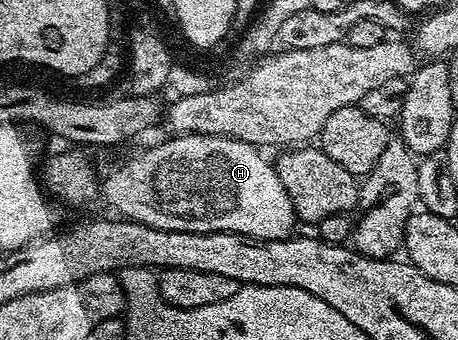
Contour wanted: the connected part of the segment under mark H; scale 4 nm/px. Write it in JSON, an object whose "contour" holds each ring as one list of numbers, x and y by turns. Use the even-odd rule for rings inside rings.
{"contour":[[182,133,179,135,169,136,169,141,164,141,161,145,156,145,153,149,140,149,133,157,128,157,121,163,117,169,112,169,108,173,108,178,103,178,102,193,104,189,104,197,117,209,121,218,137,221,143,225,149,225,155,229,162,231,182,231,183,233,241,233,242,235,250,235,257,237,263,241,273,241,274,239,282,239,289,236,293,232,292,229,298,225,298,218,294,207,290,203,290,195,286,195,286,191,282,187,282,183,276,174,275,164,271,160,267,161,263,157,261,150,255,145,248,145,246,142,239,141,238,138,216,136,214,134,204,133]]}

